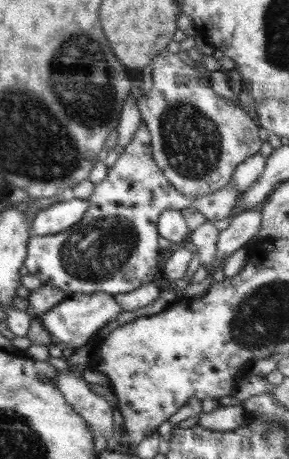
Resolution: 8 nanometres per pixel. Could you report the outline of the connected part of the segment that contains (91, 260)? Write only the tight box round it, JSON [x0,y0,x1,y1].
[24,123,266,296]

